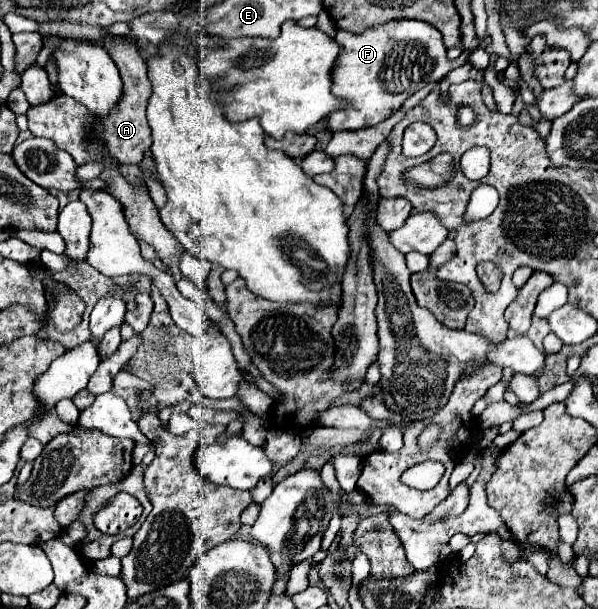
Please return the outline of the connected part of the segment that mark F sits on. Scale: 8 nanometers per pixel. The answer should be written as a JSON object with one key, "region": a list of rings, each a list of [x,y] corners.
{"region":[[[409,18],[391,20],[383,26],[369,28],[363,34],[337,30],[337,44],[341,46],[341,52],[331,70],[331,92],[333,96],[343,98],[347,104],[345,108],[333,110],[333,114],[327,118],[333,132],[361,130],[387,120],[421,86],[439,82],[455,66],[465,64],[463,56],[459,58],[459,64],[447,58],[447,48],[443,46],[443,38],[437,28]]]}

